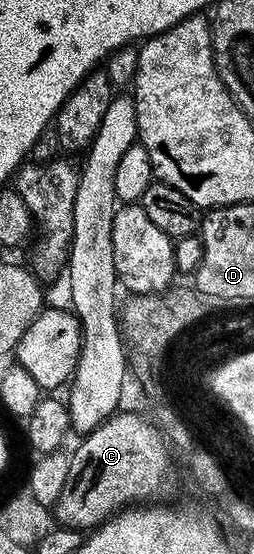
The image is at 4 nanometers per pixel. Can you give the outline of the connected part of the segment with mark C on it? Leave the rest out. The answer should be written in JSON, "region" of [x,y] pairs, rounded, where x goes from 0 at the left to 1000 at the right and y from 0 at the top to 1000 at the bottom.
{"region":[[[457,742],[311,796],[319,800],[299,807],[295,818],[276,819],[272,865],[256,865],[256,879],[240,879],[240,894],[209,913],[220,933],[213,939],[228,946],[276,955],[354,958],[504,915],[594,908],[638,899],[626,895],[673,875],[681,825],[642,783],[583,755],[579,762],[571,753],[559,744]]]}

